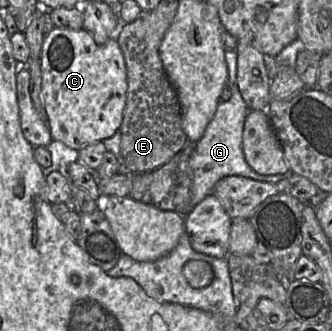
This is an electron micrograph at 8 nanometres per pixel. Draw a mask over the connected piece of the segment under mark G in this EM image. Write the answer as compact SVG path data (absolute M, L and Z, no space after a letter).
M231 86L232 96L228 101L219 101L215 115L208 124L203 137L195 143L189 165L193 172L190 211L207 196L212 195L215 184L227 176L242 176L257 181L276 184L287 174L262 175L255 172L246 162L242 150L242 136L246 115L250 110L244 102L238 86Z

